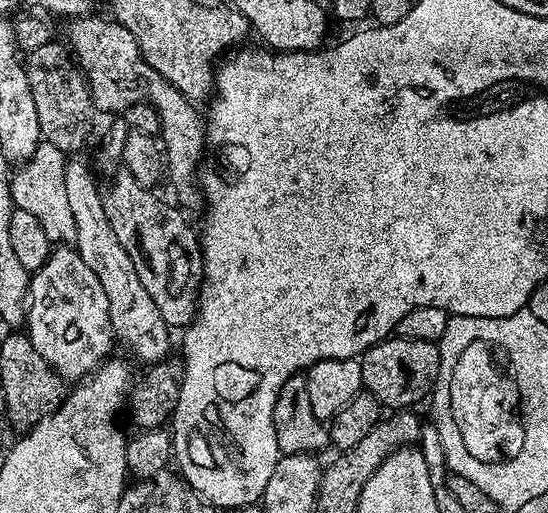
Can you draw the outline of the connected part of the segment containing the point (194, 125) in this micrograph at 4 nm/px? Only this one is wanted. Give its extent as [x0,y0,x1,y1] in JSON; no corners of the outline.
[69,16,208,211]

